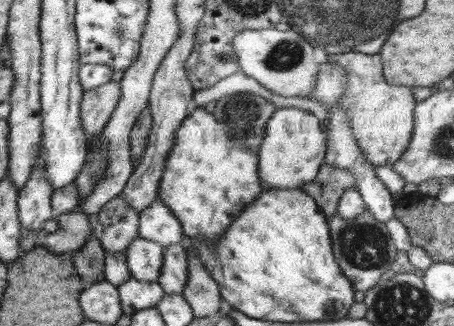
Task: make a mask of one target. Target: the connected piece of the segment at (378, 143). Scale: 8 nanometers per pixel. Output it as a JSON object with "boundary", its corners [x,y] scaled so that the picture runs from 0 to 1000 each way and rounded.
{"boundary":[[[731,166],[727,190],[758,202],[767,267],[749,304],[749,325],[771,356],[771,387],[784,433],[797,433],[795,463],[824,506],[863,509],[894,469],[912,405],[912,334],[919,328],[899,264],[866,264],[846,242],[839,175],[828,166]]]}

